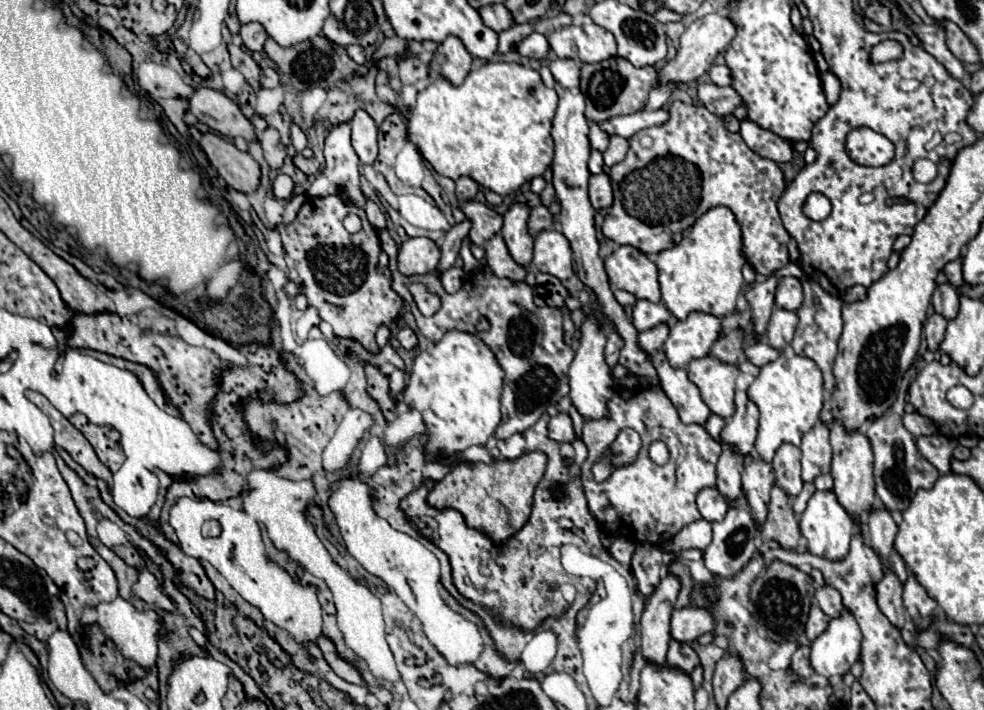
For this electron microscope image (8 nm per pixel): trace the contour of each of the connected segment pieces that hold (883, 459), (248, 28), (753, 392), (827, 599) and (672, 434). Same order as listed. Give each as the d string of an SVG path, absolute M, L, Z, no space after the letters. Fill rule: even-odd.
M897 400L893 404L893 408L889 408L889 412L885 412L883 418L877 418L875 422L871 422L871 426L867 428L867 438L871 442L873 454L875 454L875 462L873 462L873 474L875 474L875 492L879 496L879 500L883 502L885 510L889 512L905 512L905 508L909 506L909 500L913 500L915 492L919 488L933 488L933 484L939 478L937 468L933 468L933 464L929 464L917 450L915 438L905 430L903 426L903 400Z
M251 22L251 24L241 26L239 36L241 36L243 46L245 46L247 50L259 50L259 52L263 50L263 44L265 44L265 40L267 40L265 28L263 28L261 24L257 24L257 22Z
M783 354L775 362L769 362L761 368L761 374L747 388L747 396L755 402L761 414L755 450L761 456L761 460L771 462L781 444L789 442L793 446L799 446L803 434L819 422L819 412L825 400L823 376L811 358Z
M823 586L815 592L815 598L819 602L819 608L829 616L829 618L837 618L841 616L843 612L843 602L841 602L841 596L837 590L829 588L829 586Z
M637 388L637 390L617 390L609 400L611 416L605 420L585 422L583 442L589 450L585 464L581 466L581 480L589 510L597 516L603 532L611 536L623 536L633 544L655 544L671 540L683 526L701 518L695 506L697 492L701 488L715 486L715 464L721 456L721 444L705 432L703 426L683 424L677 416L673 404L659 388ZM623 428L633 428L641 436L641 450L633 464L617 466L605 482L593 478L593 464L605 456L611 444L617 438L617 432ZM655 440L663 440L669 448L669 460L663 466L657 466L649 458L649 446ZM713 460L713 462L709 462Z

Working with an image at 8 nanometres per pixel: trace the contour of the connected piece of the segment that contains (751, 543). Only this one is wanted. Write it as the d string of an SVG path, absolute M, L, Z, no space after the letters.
M729 508L723 522L713 522L713 540L703 550L703 562L705 562L707 570L721 578L729 578L729 576L735 576L737 572L741 572L751 562L751 558L757 550L755 534L757 534L757 528L753 524L751 514L741 508Z

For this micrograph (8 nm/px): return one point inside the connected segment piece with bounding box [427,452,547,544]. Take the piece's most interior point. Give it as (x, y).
(496, 499)

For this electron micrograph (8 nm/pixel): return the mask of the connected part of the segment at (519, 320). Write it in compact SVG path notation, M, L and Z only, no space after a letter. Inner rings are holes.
M383 230L379 234L379 238L381 238L383 250L389 254L389 268L393 272L393 288L405 302L409 302L421 334L425 338L429 338L431 342L437 342L449 330L469 332L469 334L479 336L489 346L489 350L495 354L499 366L505 372L503 394L501 394L503 420L495 430L497 440L507 440L513 434L523 434L541 418L541 414L545 412L547 406L555 406L563 396L569 394L567 372L573 362L573 348L567 346L563 340L561 312L557 308L551 308L551 326L545 324L543 310L533 304L531 288L525 282L511 282L507 278L497 278L487 266L477 270L475 274L471 274L465 280L465 284L461 286L461 290L457 290L455 294L447 294L441 288L439 278L435 278L433 274L419 276L419 278L417 276L405 278L397 272L397 246L395 246L393 238L389 236L387 230ZM413 282L425 284L429 292L433 292L441 298L441 308L431 318L425 318L417 310L413 296L409 294L409 284L413 284ZM481 316L485 316L489 320L489 324L491 324L489 332L475 330L475 324Z

